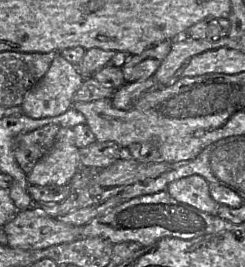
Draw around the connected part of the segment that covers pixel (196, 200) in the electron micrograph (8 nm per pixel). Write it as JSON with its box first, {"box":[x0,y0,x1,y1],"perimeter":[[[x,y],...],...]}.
{"box":[166,175,220,216],"perimeter":[[[200,175],[176,180],[167,186],[166,192],[180,203],[213,216],[217,215],[220,204],[211,197],[210,184]]]}

